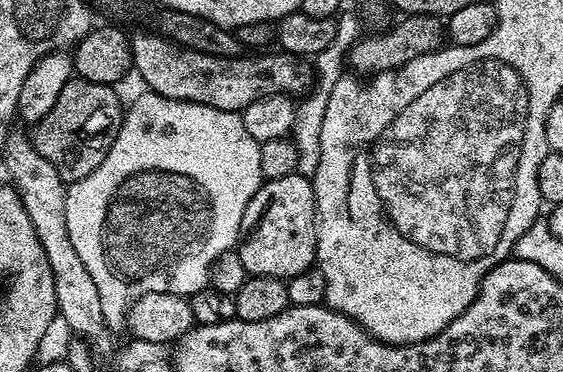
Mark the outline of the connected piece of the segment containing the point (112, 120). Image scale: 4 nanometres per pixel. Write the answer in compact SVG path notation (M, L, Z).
M76 76L63 84L63 92L59 92L59 100L55 100L55 108L47 112L45 119L36 123L31 137L34 148L47 160L47 164L55 164L59 176L66 183L78 182L103 160L107 160L107 152L111 152L111 144L115 144L115 136L121 127L123 105L116 89L107 84L95 84L86 78Z

